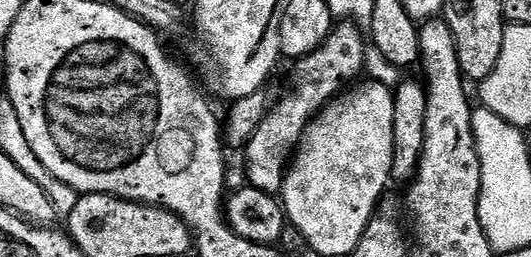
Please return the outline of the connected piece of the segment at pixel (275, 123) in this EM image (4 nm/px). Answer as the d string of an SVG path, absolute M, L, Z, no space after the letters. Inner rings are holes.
M343 19L332 28L330 35L313 52L298 58L295 69L295 90L267 113L263 122L245 144L247 151L247 177L252 186L275 195L283 188L289 162L303 136L307 122L318 114L324 105L344 92L345 84L364 72L366 53L365 33L353 20Z

